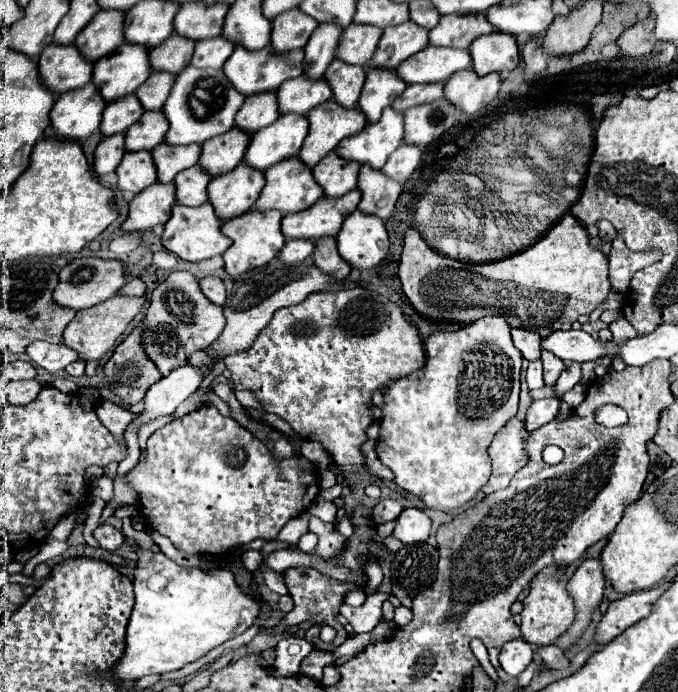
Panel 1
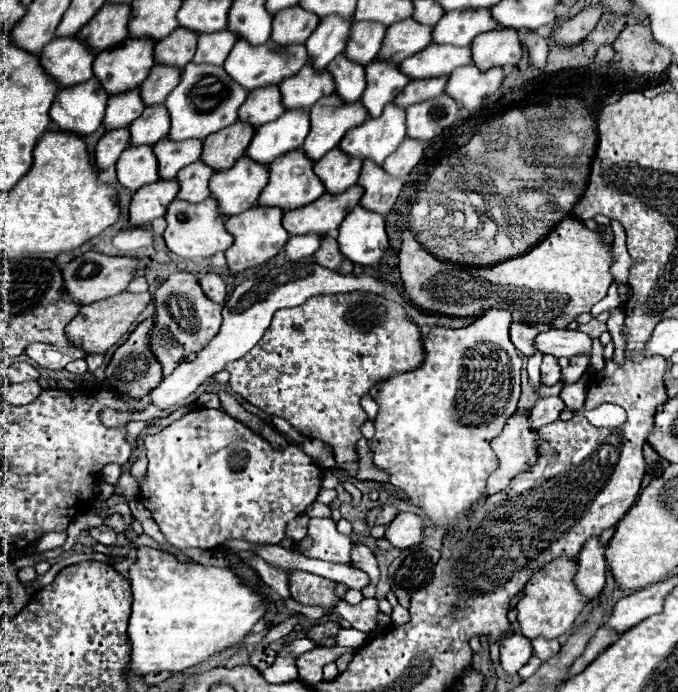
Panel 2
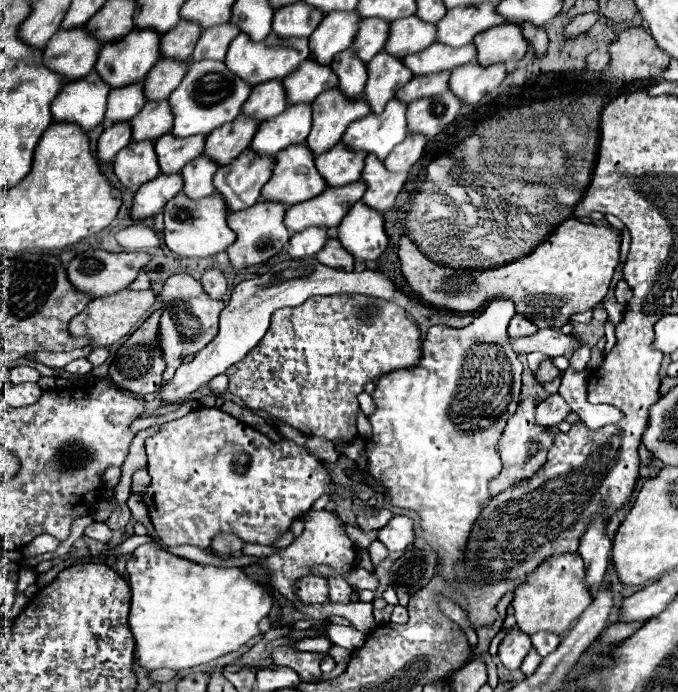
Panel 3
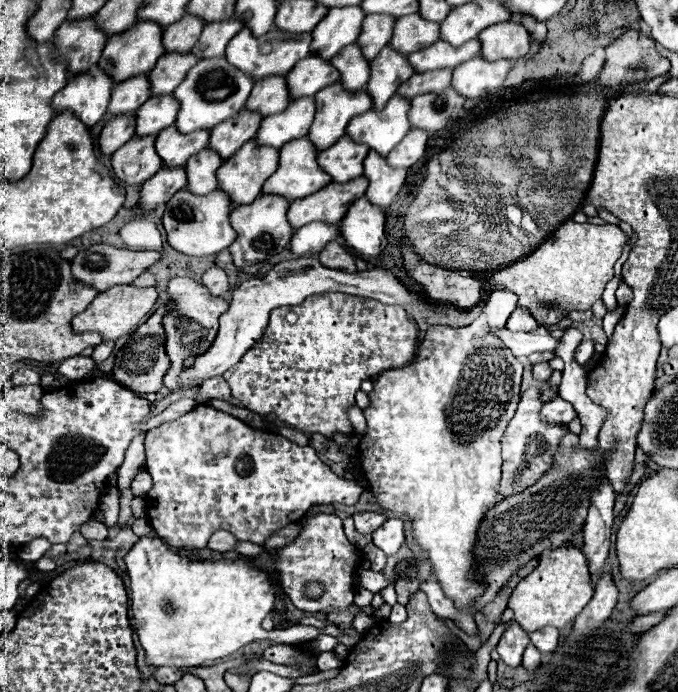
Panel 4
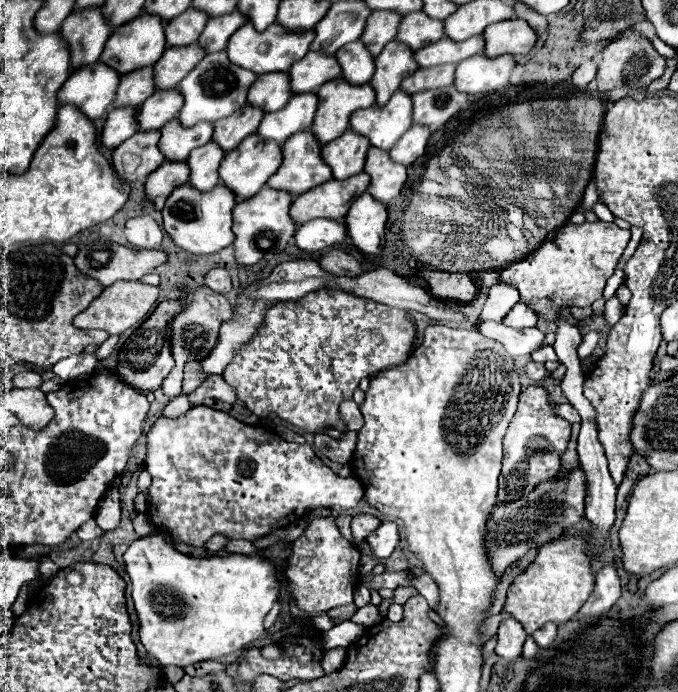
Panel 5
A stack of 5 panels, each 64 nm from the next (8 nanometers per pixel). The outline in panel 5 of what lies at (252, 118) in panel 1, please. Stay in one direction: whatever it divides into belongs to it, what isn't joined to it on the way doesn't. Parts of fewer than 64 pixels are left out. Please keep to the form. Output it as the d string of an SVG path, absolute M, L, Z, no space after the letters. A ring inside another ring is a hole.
M264 74L264 78L258 78L248 92L248 104L262 108L264 112L282 110L290 98L292 90L288 74Z

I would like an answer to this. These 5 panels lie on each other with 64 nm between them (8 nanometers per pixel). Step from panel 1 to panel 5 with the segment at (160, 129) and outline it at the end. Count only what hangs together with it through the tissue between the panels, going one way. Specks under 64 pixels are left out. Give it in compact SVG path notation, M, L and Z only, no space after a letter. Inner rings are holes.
M156 90L138 110L138 124L142 132L160 130L164 124L174 120L182 108L178 90Z

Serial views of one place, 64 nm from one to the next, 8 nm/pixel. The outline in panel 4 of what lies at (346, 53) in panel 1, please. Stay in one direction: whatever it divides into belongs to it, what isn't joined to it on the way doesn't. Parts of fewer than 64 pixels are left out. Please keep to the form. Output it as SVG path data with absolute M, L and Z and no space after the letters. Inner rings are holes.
M374 14L372 18L364 18L362 22L362 32L356 40L356 44L362 50L362 56L366 60L372 60L392 38L392 28L394 28L396 18L388 18L386 14Z

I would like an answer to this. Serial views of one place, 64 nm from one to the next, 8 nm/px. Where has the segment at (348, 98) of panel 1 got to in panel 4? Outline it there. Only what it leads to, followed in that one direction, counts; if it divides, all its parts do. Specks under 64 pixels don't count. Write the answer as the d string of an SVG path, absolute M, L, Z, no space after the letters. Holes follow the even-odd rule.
M356 44L346 46L332 58L332 66L338 68L342 86L350 92L362 90L370 78L370 64L366 58L360 58L360 48Z

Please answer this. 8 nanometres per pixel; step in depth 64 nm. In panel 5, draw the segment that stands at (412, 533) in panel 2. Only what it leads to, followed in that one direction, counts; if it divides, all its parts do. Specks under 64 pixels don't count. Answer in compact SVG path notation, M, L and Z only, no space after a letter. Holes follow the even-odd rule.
M382 522L368 538L366 542L372 546L372 550L376 552L376 556L380 558L388 558L394 548L400 542L400 534L398 534L398 524L394 522Z

